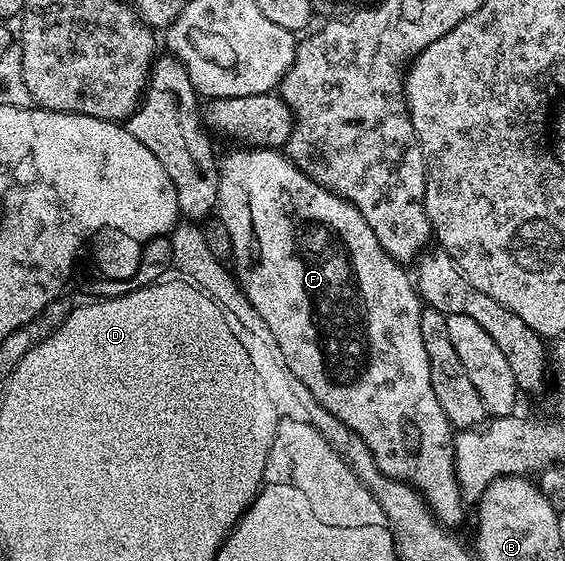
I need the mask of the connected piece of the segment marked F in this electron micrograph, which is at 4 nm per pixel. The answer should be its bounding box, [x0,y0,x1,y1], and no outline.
[216,147,467,530]

